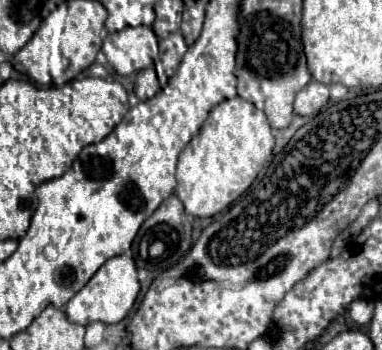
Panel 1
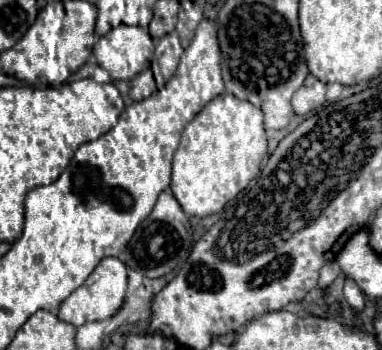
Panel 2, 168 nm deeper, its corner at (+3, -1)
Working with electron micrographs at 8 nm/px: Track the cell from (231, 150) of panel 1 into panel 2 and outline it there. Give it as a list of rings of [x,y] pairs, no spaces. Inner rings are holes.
[[[218,94],[182,130],[178,150],[172,154],[172,192],[188,216],[220,212],[260,172],[266,156],[262,110],[232,94]]]

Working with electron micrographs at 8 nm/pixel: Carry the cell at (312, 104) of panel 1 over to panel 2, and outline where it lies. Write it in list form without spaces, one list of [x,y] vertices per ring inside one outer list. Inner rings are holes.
[[[308,76],[306,82],[294,92],[294,96],[292,96],[292,108],[294,108],[296,114],[304,116],[310,110],[322,106],[326,102],[324,96],[326,96],[326,84],[320,82],[318,78],[314,78],[314,76]]]

